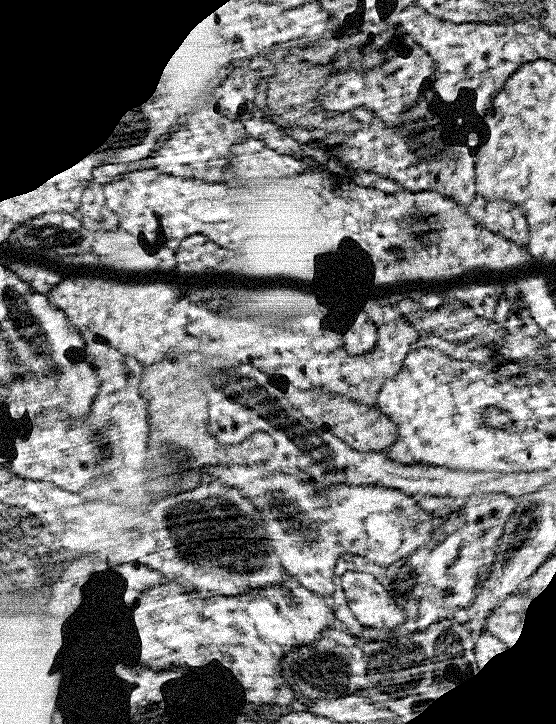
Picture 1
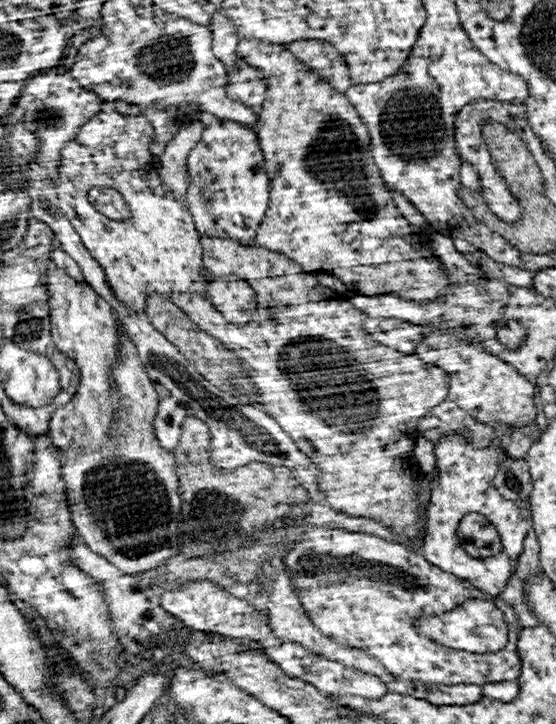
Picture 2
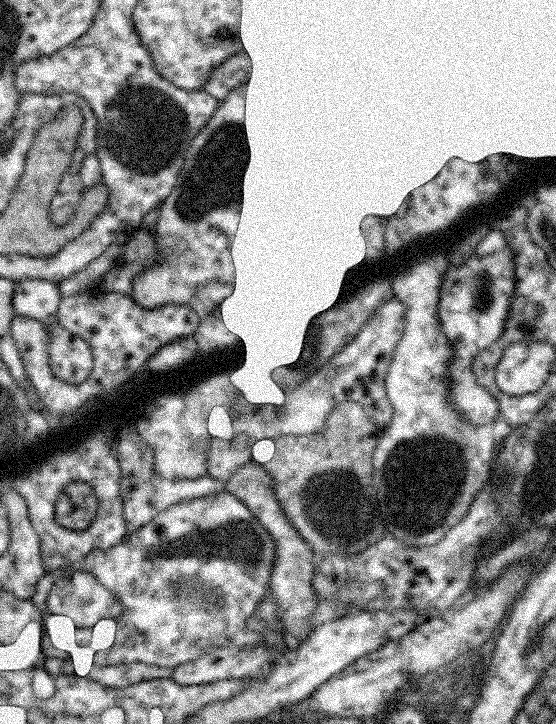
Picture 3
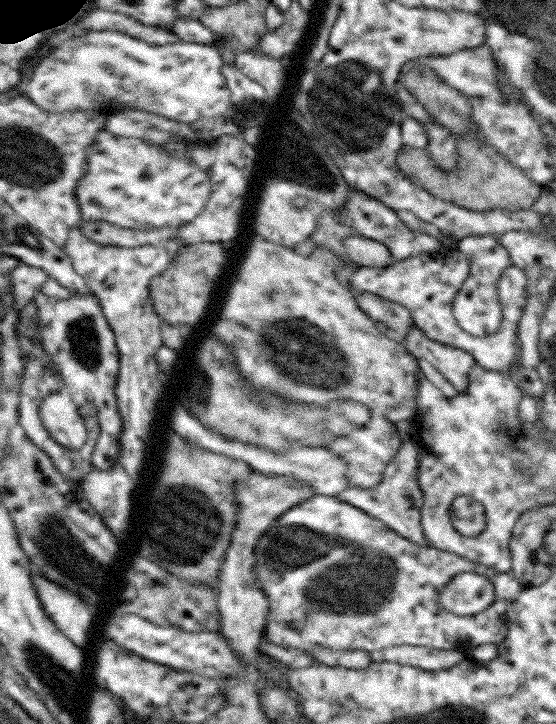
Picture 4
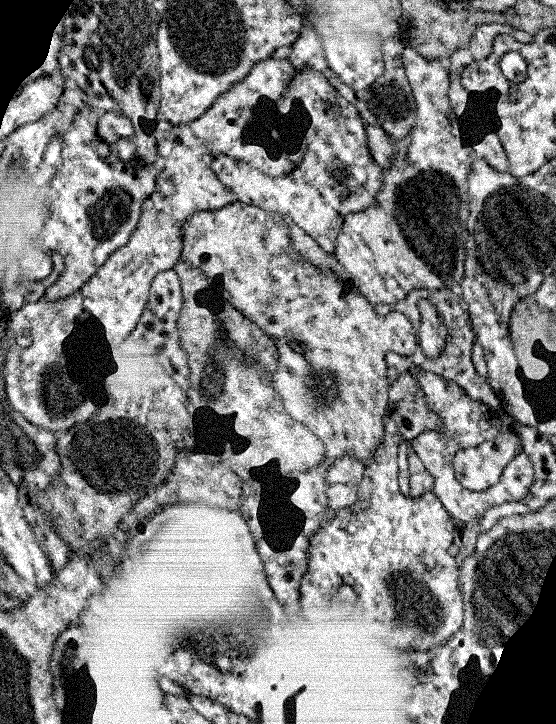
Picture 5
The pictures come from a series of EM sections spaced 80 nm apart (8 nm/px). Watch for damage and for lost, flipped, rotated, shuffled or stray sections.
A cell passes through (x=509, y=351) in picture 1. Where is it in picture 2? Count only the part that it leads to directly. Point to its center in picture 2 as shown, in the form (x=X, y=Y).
(x=168, y=121)

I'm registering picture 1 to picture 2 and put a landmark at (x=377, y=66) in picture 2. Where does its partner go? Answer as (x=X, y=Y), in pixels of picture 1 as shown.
(x=489, y=152)

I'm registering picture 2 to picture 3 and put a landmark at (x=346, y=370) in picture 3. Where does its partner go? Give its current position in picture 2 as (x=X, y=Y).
(x=193, y=393)

